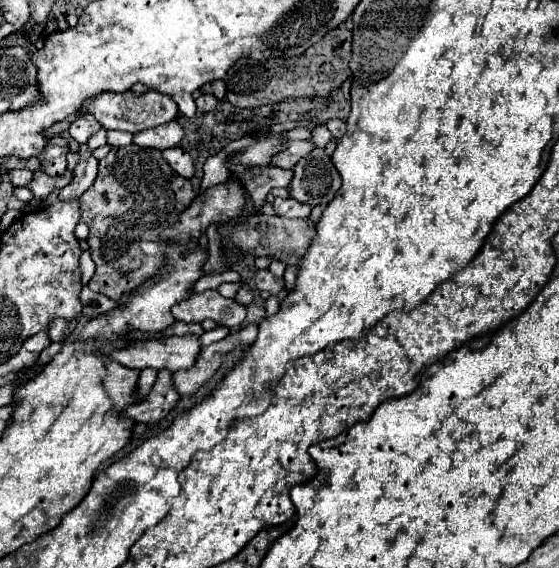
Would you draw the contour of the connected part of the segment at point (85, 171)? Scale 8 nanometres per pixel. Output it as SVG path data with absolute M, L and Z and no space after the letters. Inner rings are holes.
M86 147L86 155L82 155L82 161L74 169L74 179L64 189L60 189L58 199L60 201L80 199L80 195L92 185L92 179L96 177L96 171L98 171L98 159L94 159L90 155L90 149Z

